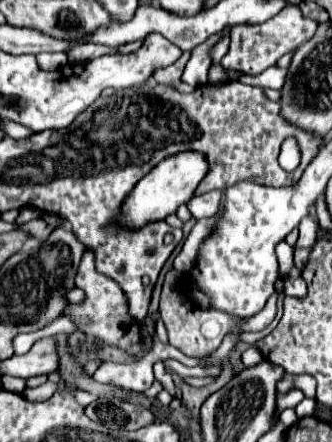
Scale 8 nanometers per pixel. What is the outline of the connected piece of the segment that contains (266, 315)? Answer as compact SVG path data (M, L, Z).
M170 269L166 273L166 279L164 279L164 287L162 287L162 297L160 297L160 319L164 321L164 327L168 331L168 343L176 349L180 349L184 355L190 355L190 357L206 357L210 355L212 351L216 351L224 339L226 333L234 331L234 329L244 329L244 331L262 331L266 325L270 325L270 321L274 319L276 315L276 295L274 293L264 309L252 317L246 317L246 319L236 319L234 315L228 315L226 311L200 311L198 307L194 307L186 295L182 293L182 285L180 285L180 273L176 269Z

